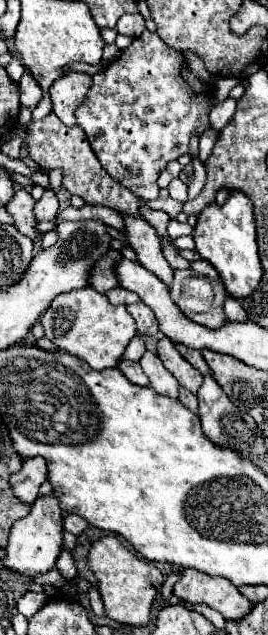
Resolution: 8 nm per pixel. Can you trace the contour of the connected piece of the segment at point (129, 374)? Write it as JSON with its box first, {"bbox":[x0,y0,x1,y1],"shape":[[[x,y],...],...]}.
{"bbox":[119,360,149,386],"shape":[[[121,360],[119,370],[125,374],[125,378],[137,386],[149,386],[149,378],[145,376],[143,368],[139,362],[131,362],[131,360]]]}

